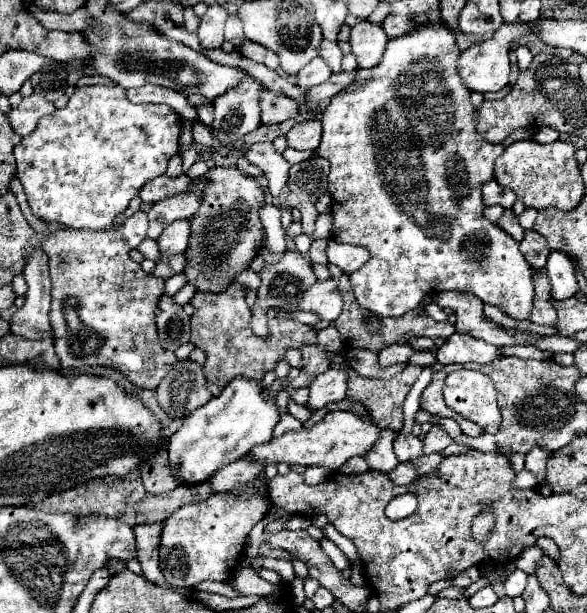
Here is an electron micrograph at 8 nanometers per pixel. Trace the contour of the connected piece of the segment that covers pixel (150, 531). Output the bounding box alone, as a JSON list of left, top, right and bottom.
[132,522,168,588]

